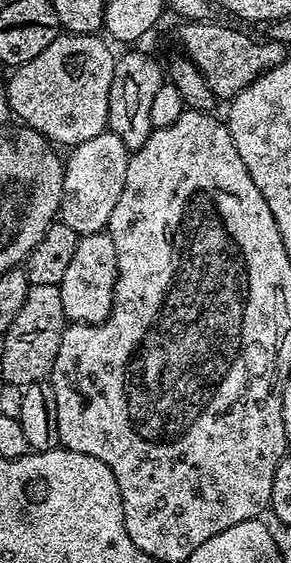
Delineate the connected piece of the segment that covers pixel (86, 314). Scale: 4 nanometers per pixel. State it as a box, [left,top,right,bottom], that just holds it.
[60,230,118,323]

